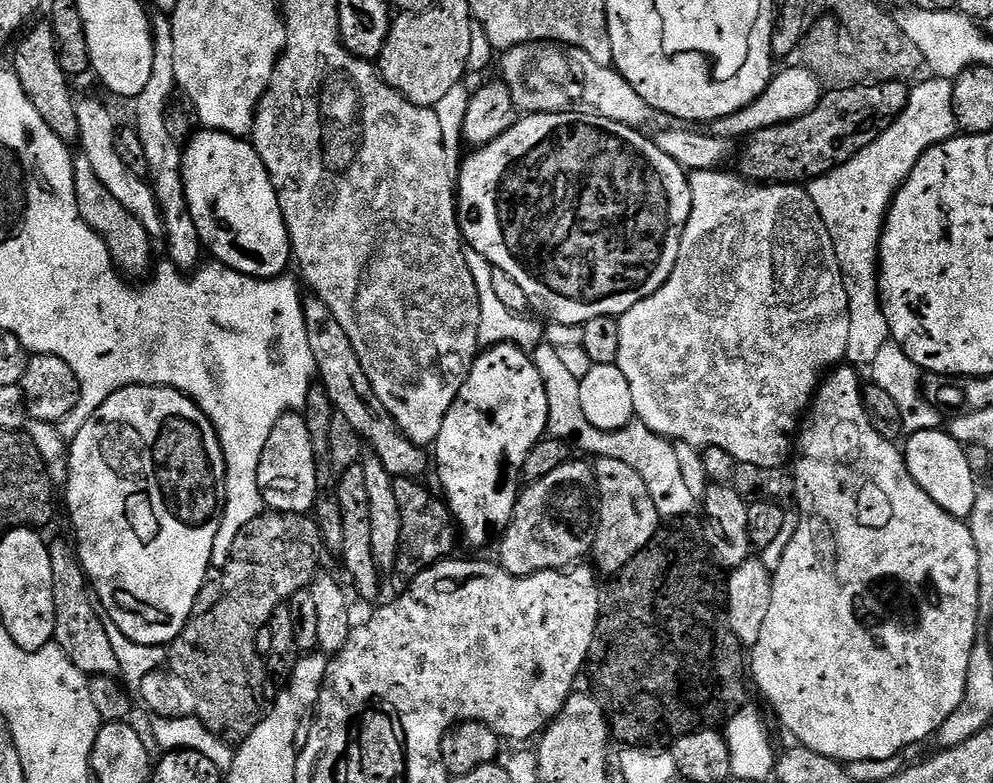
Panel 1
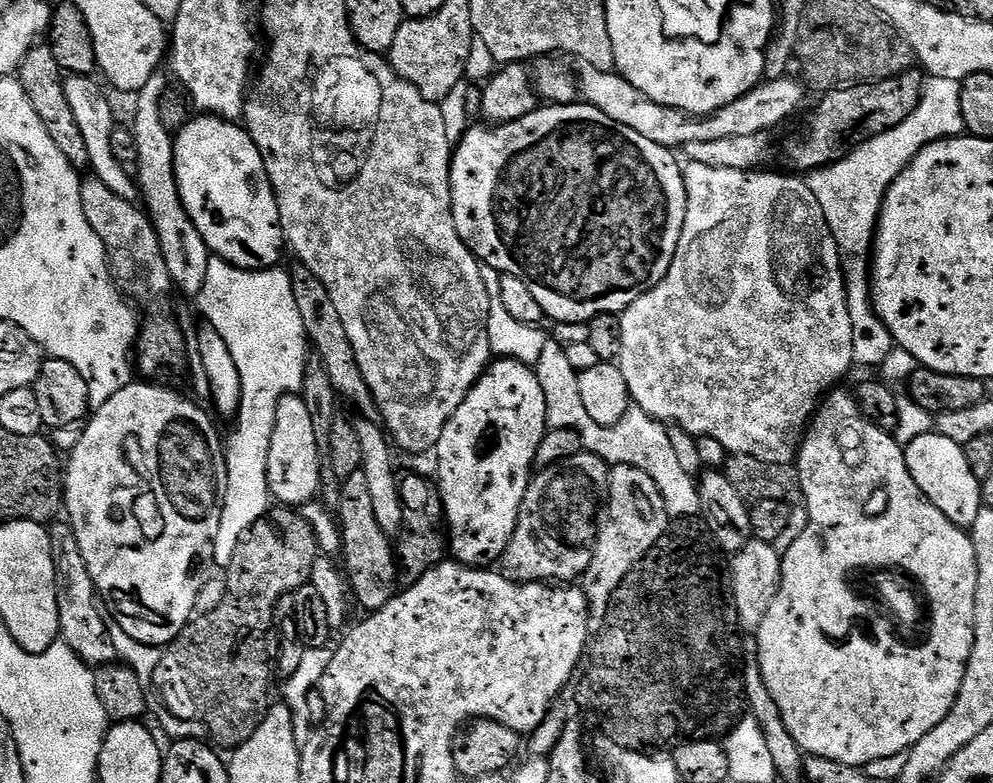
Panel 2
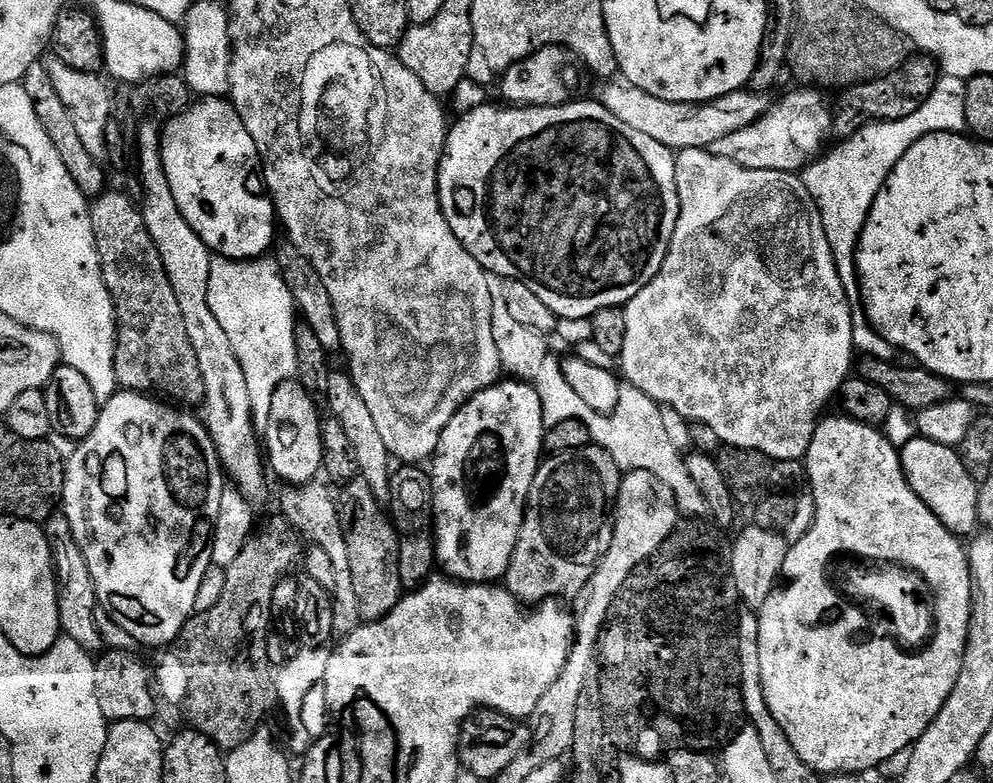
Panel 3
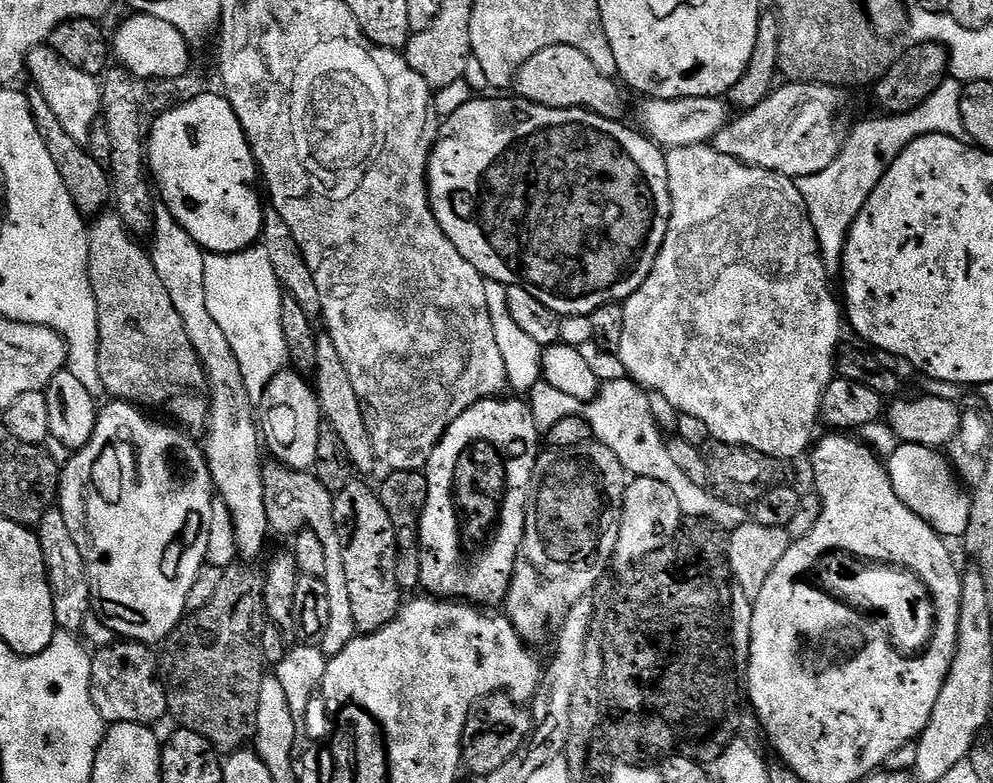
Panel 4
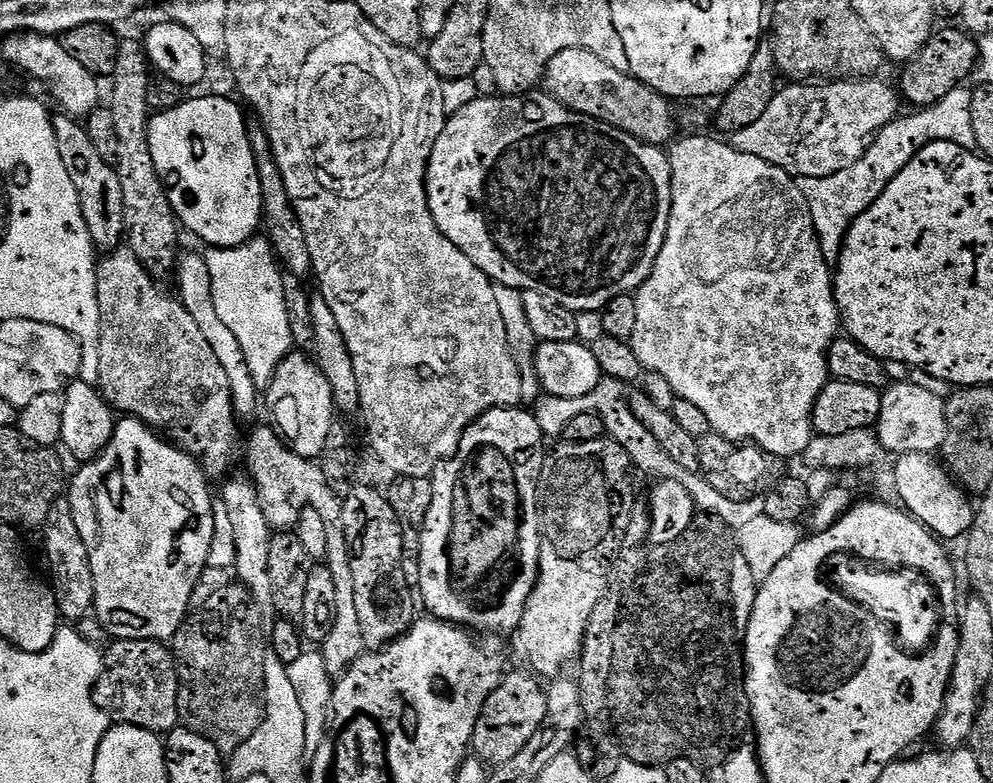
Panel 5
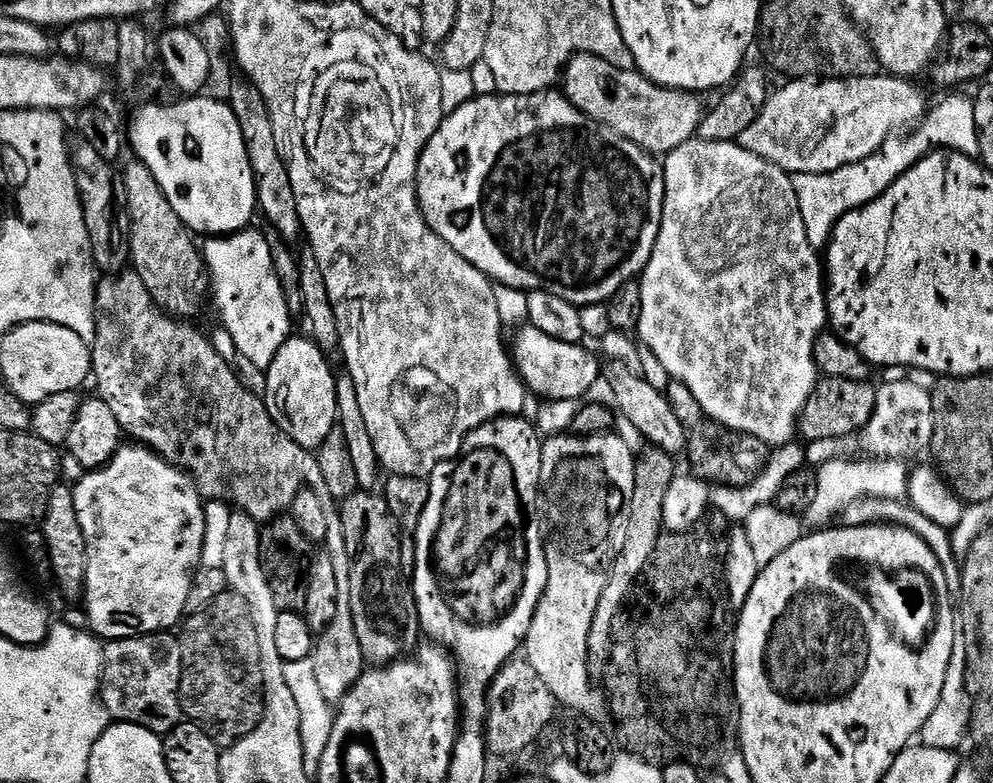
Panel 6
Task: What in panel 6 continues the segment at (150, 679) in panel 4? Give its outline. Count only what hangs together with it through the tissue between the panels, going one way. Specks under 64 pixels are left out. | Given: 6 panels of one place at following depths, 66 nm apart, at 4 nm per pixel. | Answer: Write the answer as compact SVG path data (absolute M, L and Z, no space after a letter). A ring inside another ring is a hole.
M171 631L151 632L149 636L126 636L103 645L104 670L100 682L100 699L104 711L113 721L145 727L161 738L182 722L180 705L182 650Z

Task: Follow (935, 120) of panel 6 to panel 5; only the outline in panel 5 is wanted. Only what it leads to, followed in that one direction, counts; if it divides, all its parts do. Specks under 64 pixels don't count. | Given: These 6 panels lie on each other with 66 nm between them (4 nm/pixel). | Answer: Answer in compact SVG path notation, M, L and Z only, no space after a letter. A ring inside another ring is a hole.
M961 86L950 90L929 108L913 111L913 116L901 115L872 137L858 162L838 174L826 178L799 177L798 183L806 202L810 206L810 218L814 222L816 236L820 240L820 249L824 259L835 262L840 258L840 248L844 245L844 236L849 226L870 207L886 186L900 171L933 140L949 140L963 148L976 148L974 126L970 122L970 102L972 93Z

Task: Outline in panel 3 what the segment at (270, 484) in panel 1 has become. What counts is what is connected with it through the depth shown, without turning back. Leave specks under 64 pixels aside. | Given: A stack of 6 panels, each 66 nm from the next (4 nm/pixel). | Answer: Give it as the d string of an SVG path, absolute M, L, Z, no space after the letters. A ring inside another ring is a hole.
M299 379L282 382L274 390L274 402L270 402L270 418L266 429L266 464L288 486L313 483L324 467L324 430L322 415L316 409L317 401L309 394Z

